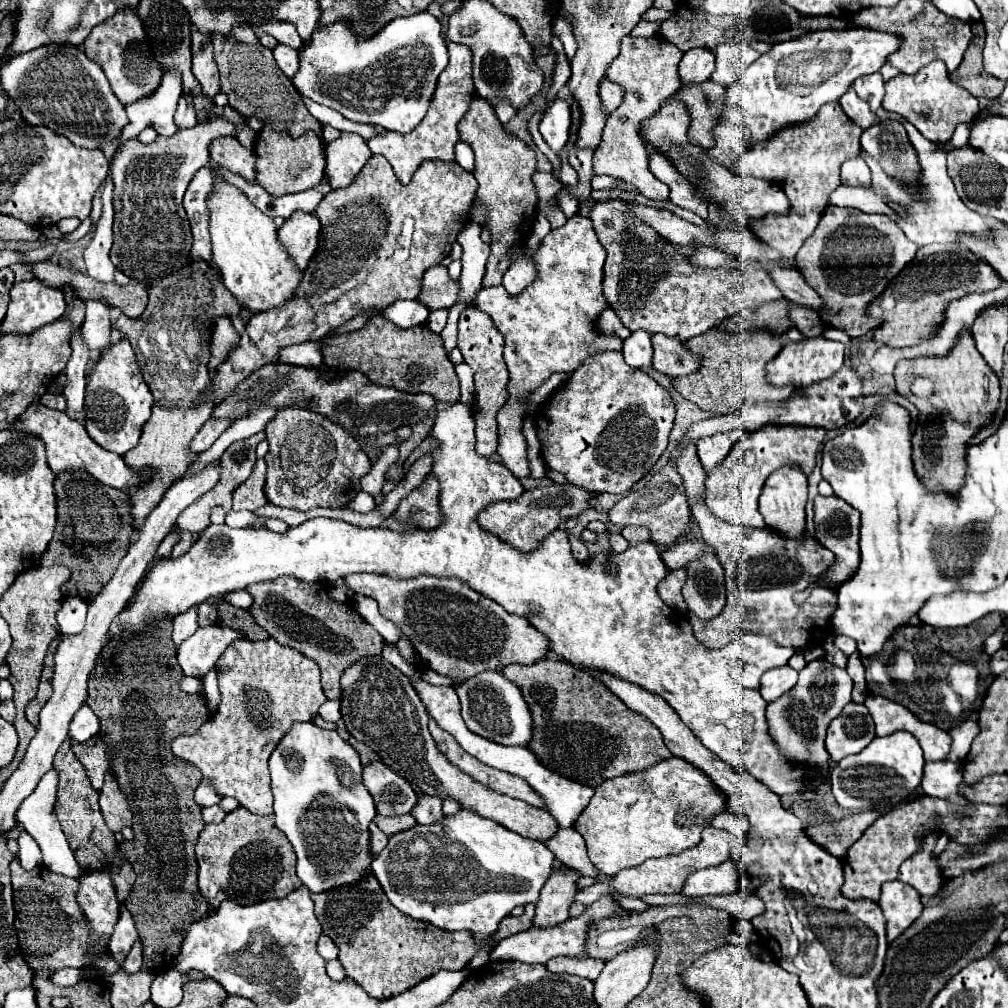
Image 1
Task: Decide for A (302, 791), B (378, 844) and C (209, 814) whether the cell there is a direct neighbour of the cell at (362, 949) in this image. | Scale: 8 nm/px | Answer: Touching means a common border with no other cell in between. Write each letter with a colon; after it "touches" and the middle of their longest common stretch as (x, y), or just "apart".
A: touches (342, 886)
B: apart
C: apart

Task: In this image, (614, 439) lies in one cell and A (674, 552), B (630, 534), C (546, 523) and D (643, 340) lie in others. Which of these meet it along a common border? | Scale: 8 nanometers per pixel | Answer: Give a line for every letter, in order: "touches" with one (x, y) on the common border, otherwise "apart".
A: apart
B: apart
C: touches (580, 487)
D: touches (627, 364)

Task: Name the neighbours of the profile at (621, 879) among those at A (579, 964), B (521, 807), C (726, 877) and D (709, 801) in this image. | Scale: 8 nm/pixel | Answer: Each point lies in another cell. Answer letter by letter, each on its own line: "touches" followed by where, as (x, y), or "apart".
A: apart
B: apart
C: touches (700, 869)
D: touches (663, 855)

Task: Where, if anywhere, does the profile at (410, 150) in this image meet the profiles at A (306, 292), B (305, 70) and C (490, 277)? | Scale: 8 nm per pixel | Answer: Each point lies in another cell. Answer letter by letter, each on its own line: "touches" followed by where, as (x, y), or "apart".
A: touches (414, 171)
B: touches (429, 102)
C: touches (461, 118)

